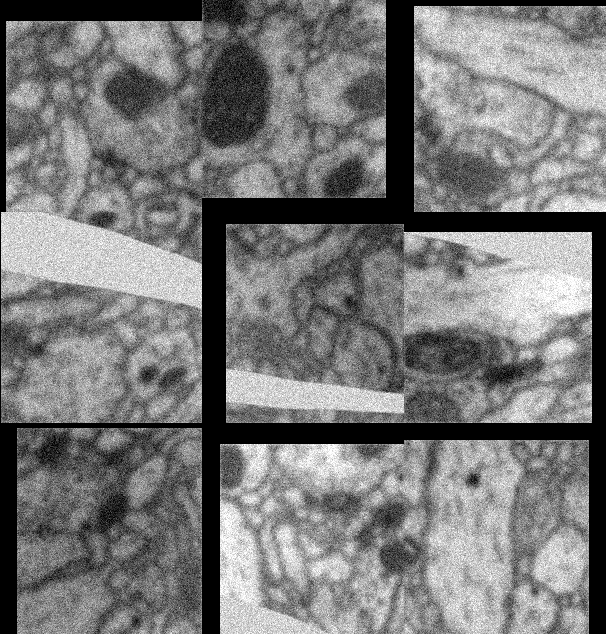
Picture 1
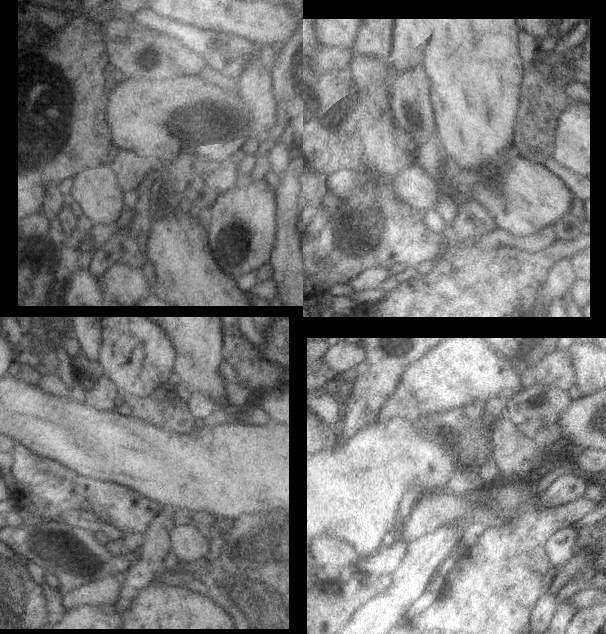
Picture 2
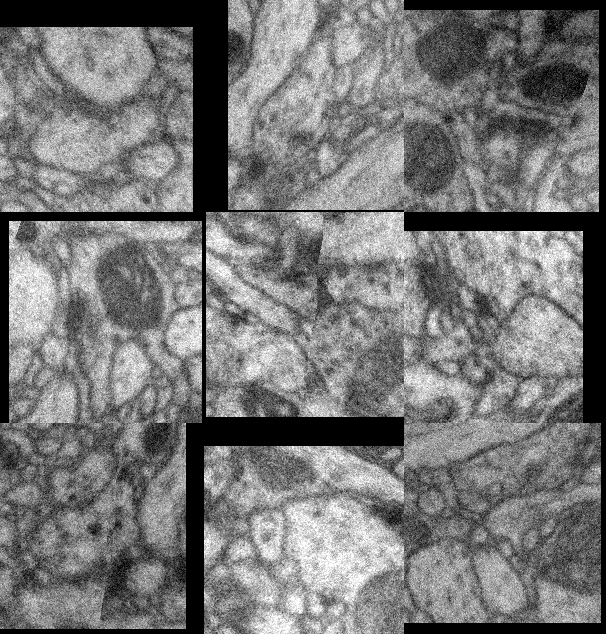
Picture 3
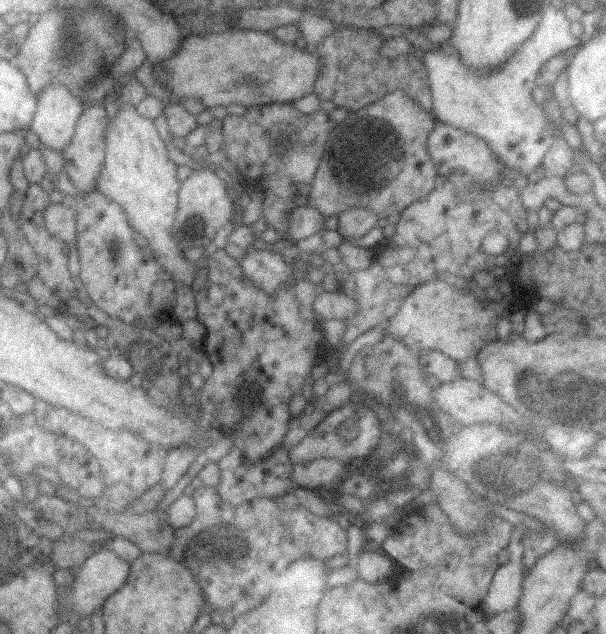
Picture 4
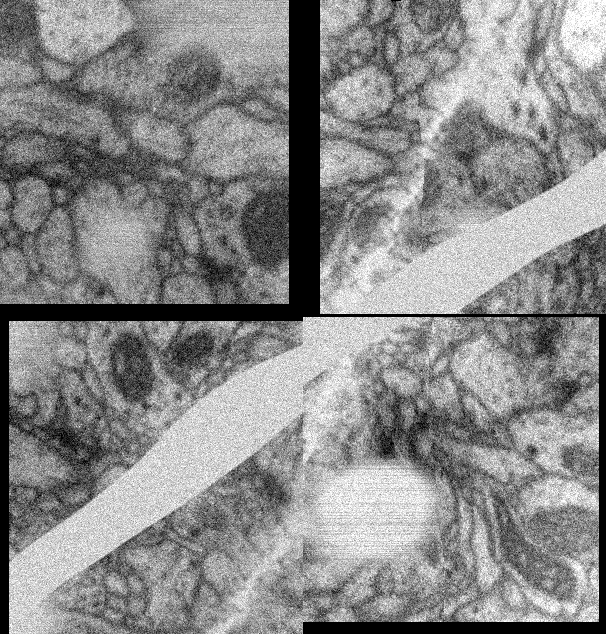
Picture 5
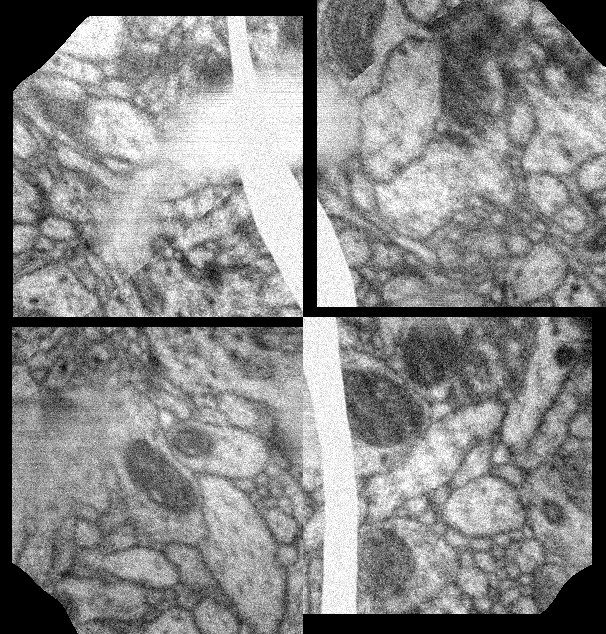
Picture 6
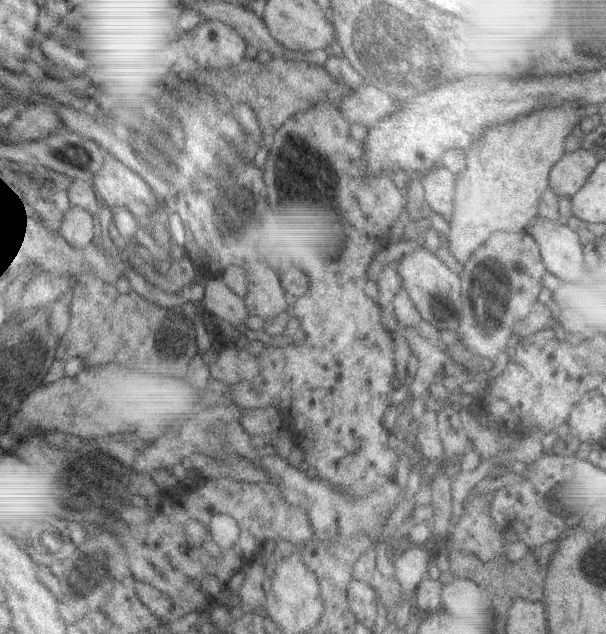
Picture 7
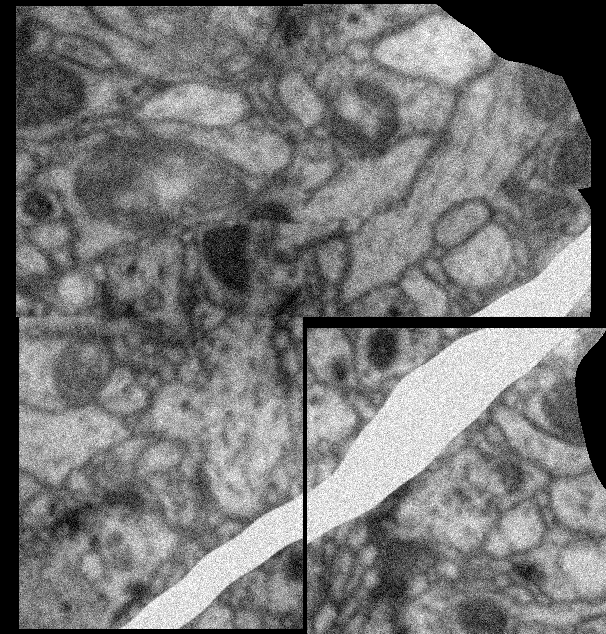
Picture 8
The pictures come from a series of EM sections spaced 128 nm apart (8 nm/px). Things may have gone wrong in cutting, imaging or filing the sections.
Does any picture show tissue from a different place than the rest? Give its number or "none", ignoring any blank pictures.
none

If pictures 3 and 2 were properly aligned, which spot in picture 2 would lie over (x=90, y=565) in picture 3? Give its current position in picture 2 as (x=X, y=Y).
(x=266, y=421)

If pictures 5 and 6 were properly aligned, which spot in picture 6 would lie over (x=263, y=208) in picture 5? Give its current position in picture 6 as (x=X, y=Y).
(x=379, y=432)

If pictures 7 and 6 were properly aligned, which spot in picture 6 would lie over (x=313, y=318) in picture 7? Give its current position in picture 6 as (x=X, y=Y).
(x=273, y=358)

